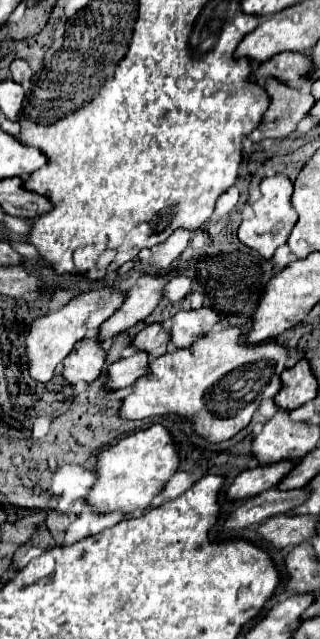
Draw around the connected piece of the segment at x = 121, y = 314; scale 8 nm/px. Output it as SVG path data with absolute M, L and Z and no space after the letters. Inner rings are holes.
M175 273L167 275L143 275L135 281L131 289L125 293L123 305L109 317L107 323L103 323L97 331L97 339L101 343L113 339L115 335L131 329L139 321L145 321L147 315L159 305L161 291L169 283L169 279L175 277Z

